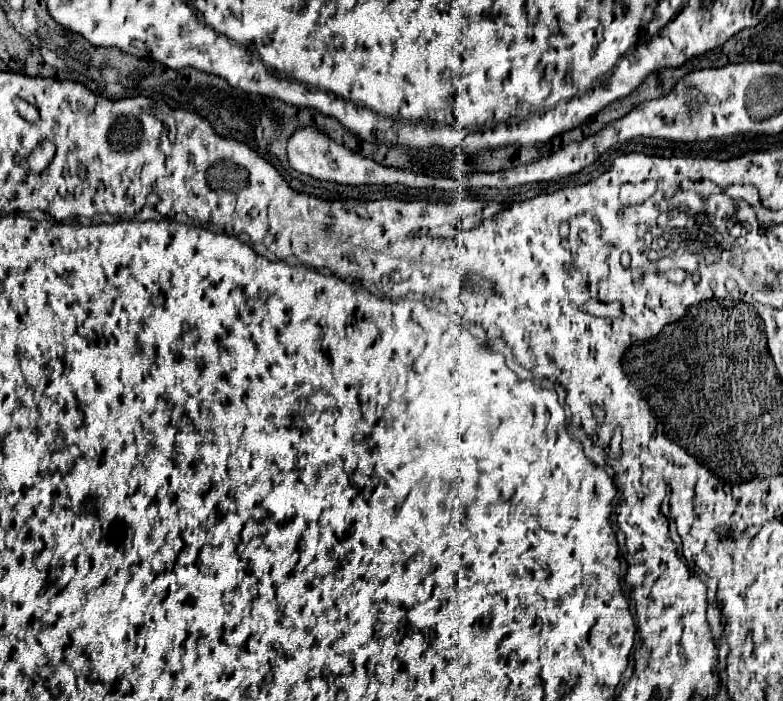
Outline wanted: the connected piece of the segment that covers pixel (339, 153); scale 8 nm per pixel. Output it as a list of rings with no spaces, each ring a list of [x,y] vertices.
[[[306,126],[296,130],[288,140],[288,160],[290,166],[302,174],[308,174],[318,180],[338,182],[338,184],[350,184],[350,186],[362,186],[362,184],[402,184],[410,188],[437,188],[438,178],[429,174],[414,174],[410,170],[400,168],[386,168],[382,164],[376,164],[374,160],[362,156],[360,152],[352,152],[346,146],[334,142],[330,136],[322,134],[314,126]]]

